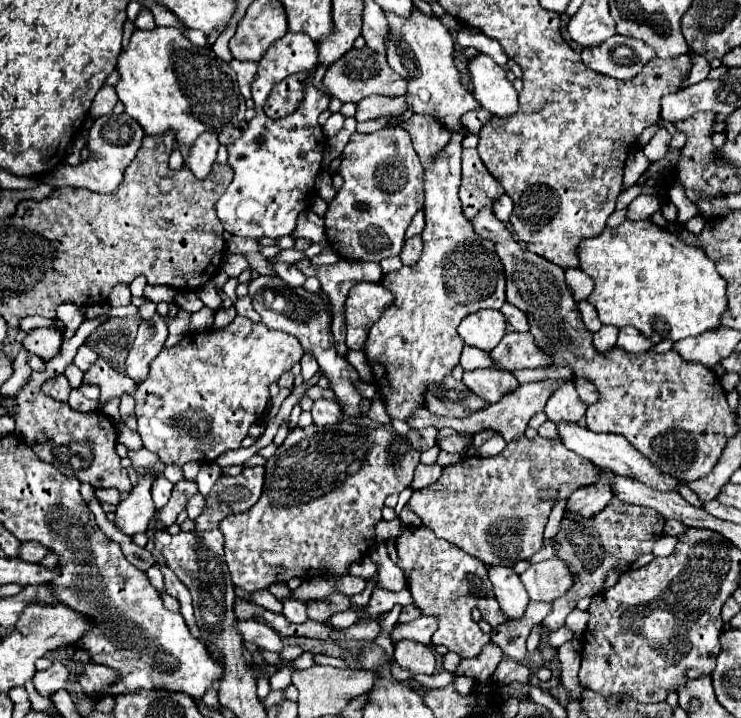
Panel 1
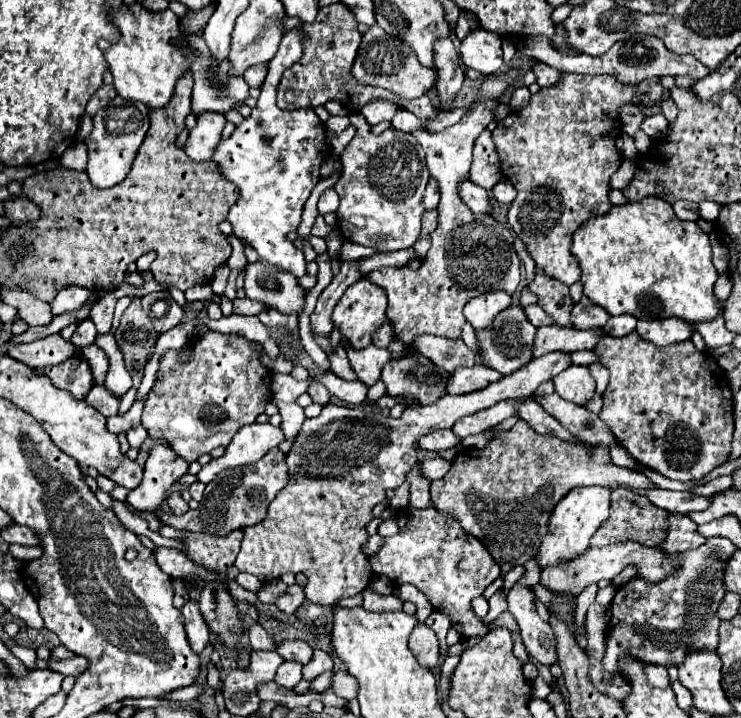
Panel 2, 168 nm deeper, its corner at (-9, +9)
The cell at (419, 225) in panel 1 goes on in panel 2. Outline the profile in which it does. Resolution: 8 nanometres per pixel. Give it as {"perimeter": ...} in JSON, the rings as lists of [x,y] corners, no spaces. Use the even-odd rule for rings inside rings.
{"perimeter":[[[429,180],[427,190],[425,190],[425,210],[435,210],[439,204],[439,186],[435,180]]]}

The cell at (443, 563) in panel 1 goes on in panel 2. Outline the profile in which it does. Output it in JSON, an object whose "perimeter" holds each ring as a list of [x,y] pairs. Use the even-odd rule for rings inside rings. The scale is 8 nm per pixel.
{"perimeter":[[[413,506],[397,510],[401,532],[385,538],[383,548],[369,558],[375,574],[387,576],[391,582],[411,582],[417,586],[435,610],[451,618],[451,626],[467,640],[473,636],[485,636],[489,626],[473,614],[471,600],[479,598],[483,590],[499,578],[499,564],[491,558],[487,548],[475,536],[463,532],[459,522],[451,516],[439,514],[433,506],[417,510]]]}

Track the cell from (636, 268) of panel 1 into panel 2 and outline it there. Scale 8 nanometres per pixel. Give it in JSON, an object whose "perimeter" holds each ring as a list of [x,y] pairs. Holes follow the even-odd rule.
{"perimeter":[[[647,196],[639,202],[613,206],[605,216],[585,222],[573,234],[571,252],[581,266],[581,282],[585,296],[591,298],[597,306],[605,308],[611,316],[631,314],[643,320],[663,320],[677,316],[695,326],[699,322],[717,318],[723,310],[721,300],[713,292],[719,272],[711,262],[709,236],[695,222],[679,220],[671,204],[663,198]]]}

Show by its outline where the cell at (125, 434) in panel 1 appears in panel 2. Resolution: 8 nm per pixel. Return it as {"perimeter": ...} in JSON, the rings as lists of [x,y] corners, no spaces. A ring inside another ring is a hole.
{"perimeter":[[[137,400],[129,412],[125,412],[123,416],[115,414],[115,416],[109,416],[107,418],[107,430],[113,432],[113,434],[119,434],[119,432],[129,432],[133,426],[141,424],[141,410],[143,410],[143,400]]]}

